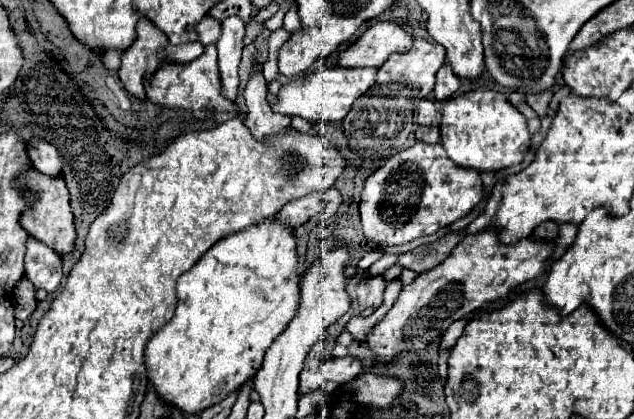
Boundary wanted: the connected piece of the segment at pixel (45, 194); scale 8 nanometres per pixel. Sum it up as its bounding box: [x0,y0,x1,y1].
[21,169,75,257]

